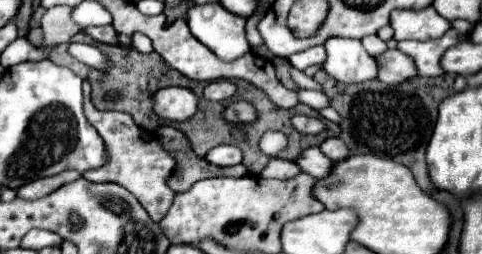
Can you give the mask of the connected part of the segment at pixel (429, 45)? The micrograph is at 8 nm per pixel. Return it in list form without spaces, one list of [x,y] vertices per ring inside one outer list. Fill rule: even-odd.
[[[449,31],[451,37],[441,37],[441,39],[435,39],[435,41],[401,41],[397,47],[407,53],[409,57],[413,57],[417,69],[419,69],[419,75],[423,77],[437,77],[443,73],[441,65],[439,65],[439,59],[441,55],[453,47],[455,43],[459,43],[461,39],[459,37],[453,37],[455,33]]]

